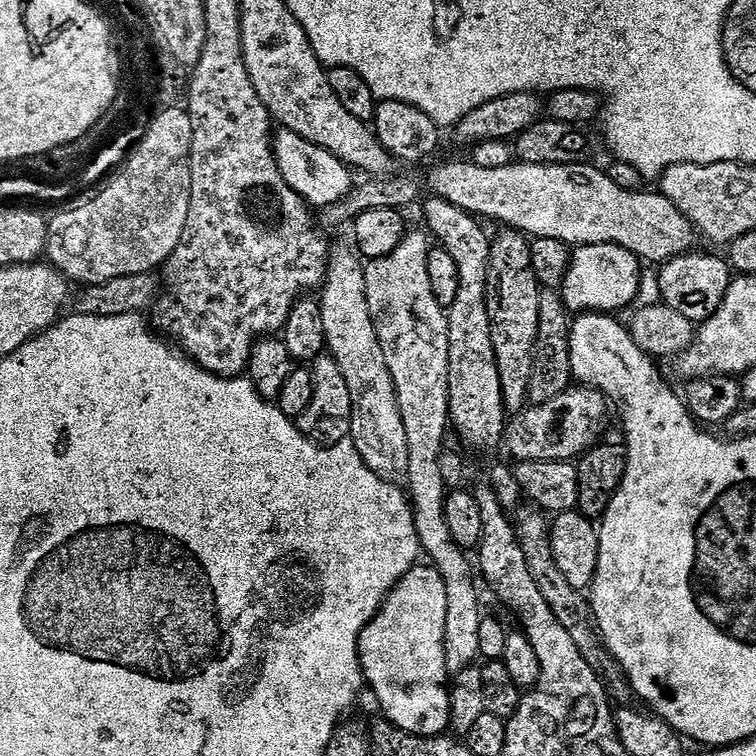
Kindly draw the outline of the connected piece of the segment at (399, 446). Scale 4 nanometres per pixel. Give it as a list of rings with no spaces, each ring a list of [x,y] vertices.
[[[340,248],[337,252],[335,249],[331,253],[328,261],[328,275],[324,277],[318,301],[327,351],[335,360],[338,370],[342,370],[342,375],[346,378],[346,384],[350,388],[350,399],[353,403],[350,435],[352,444],[358,450],[362,462],[366,462],[366,466],[370,466],[370,470],[374,470],[385,478],[403,477],[407,470],[408,460],[406,431],[402,424],[402,415],[399,413],[398,398],[395,397],[394,382],[391,381],[390,372],[386,366],[386,354],[382,354],[378,335],[374,330],[374,322],[370,318],[370,306],[366,306],[364,264],[355,251],[347,252],[346,249]]]

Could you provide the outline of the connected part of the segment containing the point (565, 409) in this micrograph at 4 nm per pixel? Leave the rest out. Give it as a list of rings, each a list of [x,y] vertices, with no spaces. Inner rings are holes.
[[[584,385],[568,387],[556,398],[542,405],[525,407],[508,421],[503,447],[515,461],[575,461],[601,439],[608,416],[607,395]],[[600,436],[600,437],[599,437]]]

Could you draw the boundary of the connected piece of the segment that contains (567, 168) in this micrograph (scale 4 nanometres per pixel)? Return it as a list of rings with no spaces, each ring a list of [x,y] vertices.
[[[513,162],[500,168],[500,176],[496,176],[496,184],[492,184],[492,213],[487,217],[489,221],[501,220],[504,226],[529,237],[542,239],[558,239],[569,246],[583,246],[586,244],[617,244],[630,250],[641,261],[649,260],[653,266],[659,266],[673,260],[675,256],[685,256],[687,252],[697,247],[698,233],[692,223],[685,218],[674,203],[661,194],[644,192],[636,204],[637,216],[628,212],[623,216],[616,212],[616,192],[608,188],[604,196],[596,192],[588,196],[588,187],[593,184],[600,188],[604,180],[596,176],[591,180],[588,175],[592,172],[593,165],[586,164],[521,164]]]

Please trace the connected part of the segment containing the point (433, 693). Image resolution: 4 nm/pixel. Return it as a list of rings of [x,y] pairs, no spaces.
[[[372,619],[370,623],[363,628],[362,634],[359,636],[359,656],[360,656],[360,668],[363,670],[363,676],[367,687],[373,690],[381,710],[384,712],[383,716],[389,723],[395,724],[397,728],[408,732],[412,735],[419,737],[434,738],[437,737],[436,728],[440,728],[440,722],[436,720],[442,720],[442,718],[436,718],[436,716],[444,716],[446,712],[446,701],[450,699],[449,696],[449,684],[450,673],[445,662],[445,632],[436,632],[436,636],[432,636],[432,632],[436,632],[436,628],[432,628],[432,624],[404,624],[404,628],[400,628],[400,624],[376,624]]]

